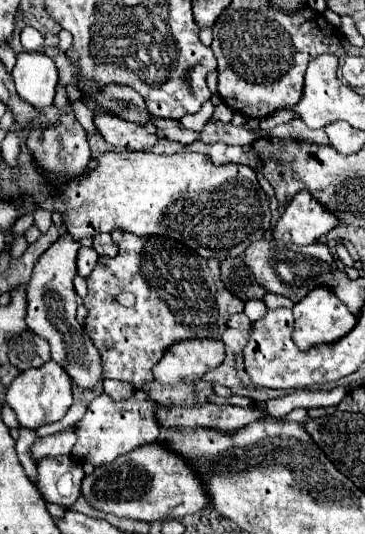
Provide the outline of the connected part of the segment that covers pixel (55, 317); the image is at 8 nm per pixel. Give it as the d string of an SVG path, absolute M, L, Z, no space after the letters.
M69 233L61 235L35 263L31 281L27 285L27 327L39 337L47 339L51 345L51 359L59 363L65 373L71 377L73 385L81 389L93 389L103 377L101 355L83 327L75 321L77 295L73 289L73 277L77 275L77 251L81 243L75 241Z

